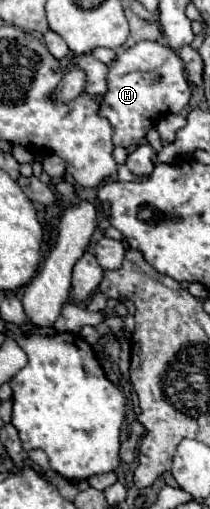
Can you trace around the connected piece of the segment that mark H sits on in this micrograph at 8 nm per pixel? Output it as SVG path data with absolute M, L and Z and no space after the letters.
M141 41L129 49L119 49L107 73L107 91L99 101L99 115L113 127L113 143L129 147L143 139L161 113L179 113L191 95L183 61L167 45Z

